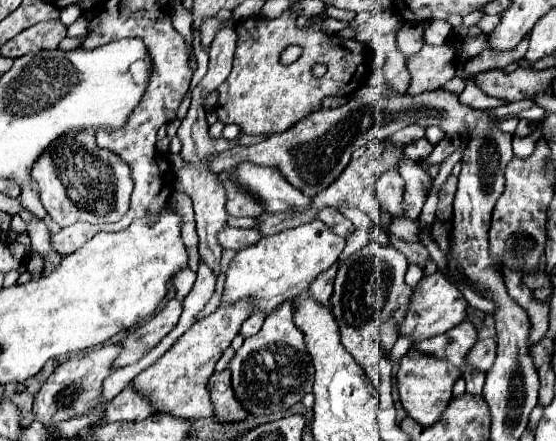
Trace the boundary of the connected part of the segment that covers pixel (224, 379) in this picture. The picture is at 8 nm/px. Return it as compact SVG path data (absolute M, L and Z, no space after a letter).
M225 369L221 373L211 375L211 401L215 405L215 419L217 421L241 421L249 413L241 403L237 403L237 395L231 389L231 373Z

